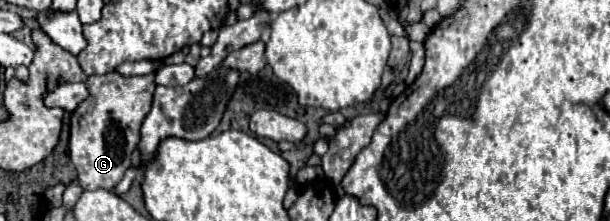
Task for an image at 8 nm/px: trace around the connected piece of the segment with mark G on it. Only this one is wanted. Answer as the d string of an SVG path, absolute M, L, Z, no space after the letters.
M118 72L104 76L90 76L90 96L78 104L70 118L70 158L78 170L82 188L90 184L90 190L112 190L130 168L130 156L140 140L140 124L150 112L154 94L154 76L130 76L124 78Z

